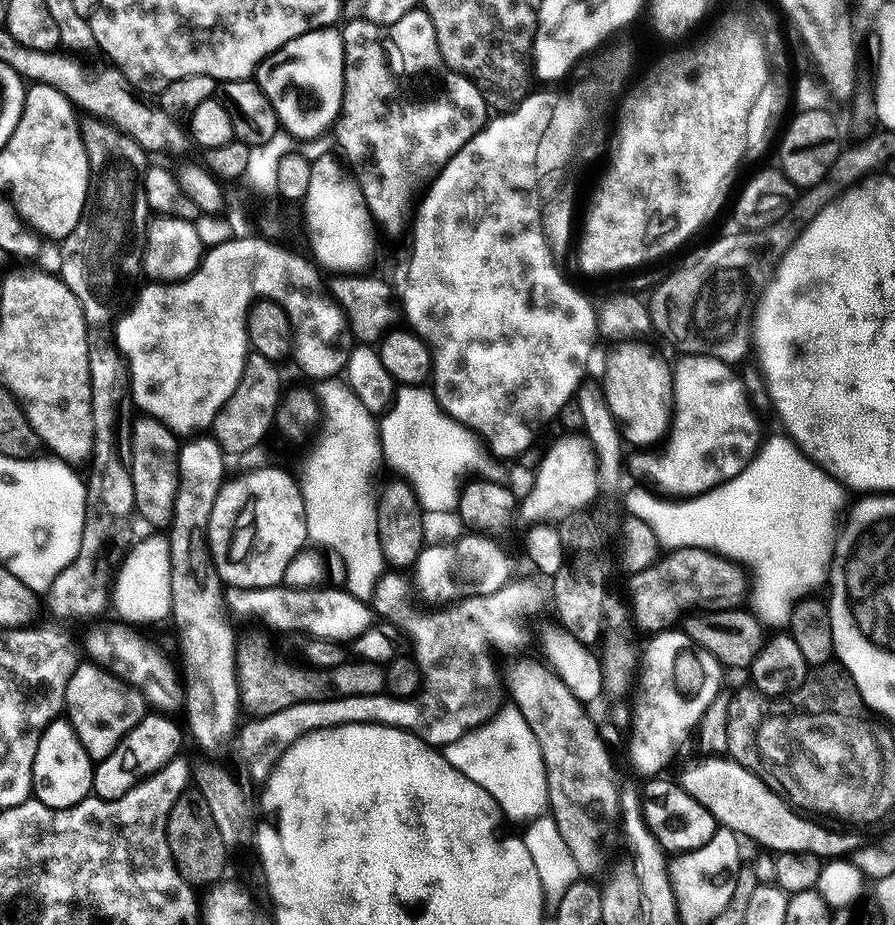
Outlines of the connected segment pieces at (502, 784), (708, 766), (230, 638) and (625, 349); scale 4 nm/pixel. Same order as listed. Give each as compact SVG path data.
M514 706L507 707L501 707L480 727L462 734L462 738L443 745L442 751L454 770L462 770L470 782L478 782L498 802L509 821L527 822L549 811L546 766L534 730L526 726L526 718L522 718L520 711Z
M708 756L699 763L690 765L680 777L680 783L692 798L715 818L717 825L728 828L743 839L750 839L762 847L761 849L774 854L779 853L810 853L821 860L845 857L861 847L864 838L854 834L852 830L840 832L812 821L812 818L802 816L802 819L791 809L791 803L774 791L759 775L748 769L743 763L728 760L726 756Z
M200 434L195 438L188 438L179 445L176 458L177 482L176 501L173 506L173 516L170 531L167 533L169 542L169 558L171 578L171 621L176 626L178 634L178 648L180 650L180 673L184 686L184 715L194 739L204 748L212 750L225 744L226 740L237 731L240 717L240 688L237 686L236 676L236 636L231 624L226 618L226 594L224 583L216 568L212 565L212 553L208 550L208 523L210 510L214 510L214 502L224 485L224 460L226 453L218 446L218 442L211 435Z
M628 338L608 356L602 387L623 439L632 446L656 446L665 439L672 423L672 370L650 345Z

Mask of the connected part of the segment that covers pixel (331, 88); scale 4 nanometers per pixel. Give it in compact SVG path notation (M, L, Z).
M339 27L302 34L256 67L254 79L274 106L279 127L299 141L323 136L335 125L344 93L344 38Z

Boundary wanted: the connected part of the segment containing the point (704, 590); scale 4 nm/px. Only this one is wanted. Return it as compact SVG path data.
M673 548L665 551L644 570L631 573L627 580L632 620L647 634L671 629L676 619L677 623L699 608L739 608L745 603L750 590L745 569L741 565L705 548Z

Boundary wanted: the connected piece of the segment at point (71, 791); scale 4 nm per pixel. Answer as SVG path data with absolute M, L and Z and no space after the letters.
M67 719L51 720L38 742L38 754L34 754L32 796L51 808L74 806L92 792L93 771L94 761L82 750L82 742L78 742L78 734L74 734Z

